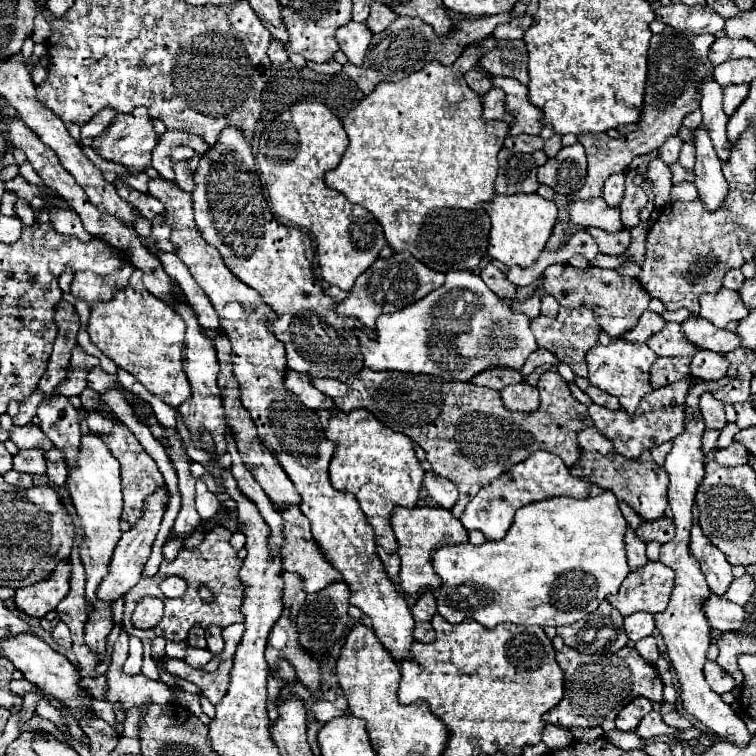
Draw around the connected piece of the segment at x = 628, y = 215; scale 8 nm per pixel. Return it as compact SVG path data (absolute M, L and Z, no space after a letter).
M628 171L626 173L626 195L624 195L622 203L620 203L620 215L622 215L624 229L638 227L640 211L648 203L648 197L646 197L644 189L638 185L638 181L634 177L638 177L636 171Z

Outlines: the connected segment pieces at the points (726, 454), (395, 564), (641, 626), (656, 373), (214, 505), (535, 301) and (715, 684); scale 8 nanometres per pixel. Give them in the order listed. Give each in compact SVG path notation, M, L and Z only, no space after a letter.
M732 443L724 449L716 449L714 461L724 465L724 467L736 467L736 465L746 465L750 459L750 451L744 445Z
M378 547L378 557L380 557L380 561L382 561L382 565L384 565L384 569L386 569L386 573L388 573L388 577L396 577L398 575L398 571L400 571L400 557L396 555L396 553L392 553L392 555L388 555L382 547Z
M634 613L624 619L624 631L628 639L640 641L654 633L654 615L650 613Z
M660 357L650 369L650 383L654 389L666 387L690 375L692 357Z
M198 479L196 481L196 511L198 511L200 519L202 521L214 519L216 513L218 513L218 507L220 507L218 497L206 489L202 479Z
M540 289L528 301L524 301L524 303L516 303L514 301L514 309L518 309L520 313L526 313L530 319L538 317L540 315Z
M706 661L706 665L704 665L704 675L706 675L706 681L708 681L708 685L712 687L712 691L718 693L718 695L728 693L728 691L732 691L732 689L736 687L736 685L734 685L734 679L732 679L724 669L720 669L714 661Z

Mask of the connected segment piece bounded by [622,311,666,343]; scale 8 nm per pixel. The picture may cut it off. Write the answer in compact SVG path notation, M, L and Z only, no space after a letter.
M646 311L646 313L642 313L642 317L634 325L634 329L622 333L622 339L624 341L630 341L630 343L648 341L648 337L652 337L658 329L662 329L662 325L666 325L666 321L662 321L662 317L658 313Z

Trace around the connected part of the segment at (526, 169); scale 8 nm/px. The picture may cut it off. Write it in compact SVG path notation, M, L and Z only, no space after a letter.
M502 149L498 153L498 177L496 177L496 193L512 195L512 193L536 193L538 179L532 155L516 153L510 149Z

